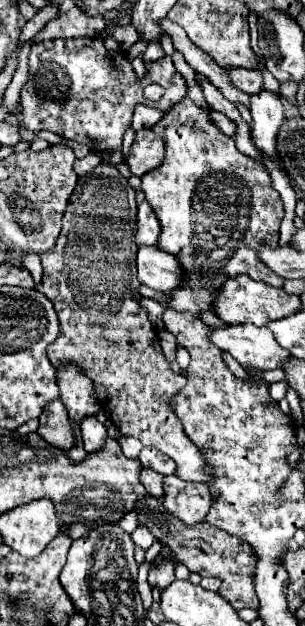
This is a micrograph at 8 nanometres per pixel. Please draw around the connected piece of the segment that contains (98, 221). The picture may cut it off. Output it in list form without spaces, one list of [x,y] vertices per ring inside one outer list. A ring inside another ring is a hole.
[[[100,163],[92,173],[78,179],[78,187],[68,199],[68,207],[62,219],[62,231],[56,243],[56,249],[42,255],[42,283],[40,293],[52,299],[56,313],[60,317],[60,335],[46,349],[48,359],[54,367],[60,363],[72,361],[78,363],[84,373],[94,381],[96,397],[112,417],[112,423],[122,435],[136,437],[146,447],[154,447],[170,455],[178,469],[176,475],[184,481],[206,483],[212,477],[212,469],[204,469],[204,459],[198,447],[188,439],[182,429],[182,423],[176,419],[170,399],[186,385],[186,377],[170,369],[170,363],[164,359],[160,341],[156,341],[156,329],[148,321],[146,309],[140,305],[140,283],[136,279],[136,191],[128,185],[128,179],[122,173],[108,165]]]

